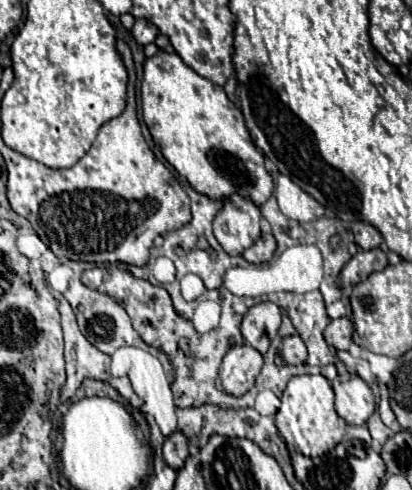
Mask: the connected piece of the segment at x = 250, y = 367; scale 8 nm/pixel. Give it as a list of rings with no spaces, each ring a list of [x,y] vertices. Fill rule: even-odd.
[[[235,345],[223,357],[219,377],[223,381],[223,389],[231,395],[243,395],[253,385],[261,371],[263,357],[251,345]]]

